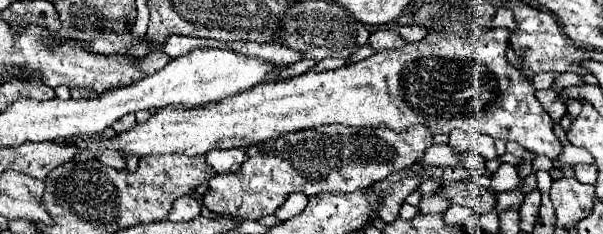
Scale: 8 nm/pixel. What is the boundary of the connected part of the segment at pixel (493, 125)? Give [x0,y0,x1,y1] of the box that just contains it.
[75,29,563,160]

